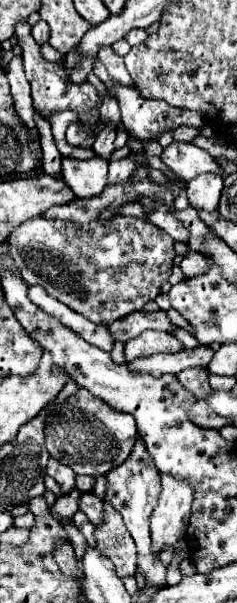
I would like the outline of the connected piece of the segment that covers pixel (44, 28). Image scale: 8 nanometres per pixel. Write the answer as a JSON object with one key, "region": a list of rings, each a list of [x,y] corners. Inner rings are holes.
{"region":[[[39,21],[35,27],[33,27],[33,37],[35,37],[35,41],[39,43],[39,45],[43,45],[43,43],[47,43],[49,41],[49,25],[45,23],[45,21]]]}

